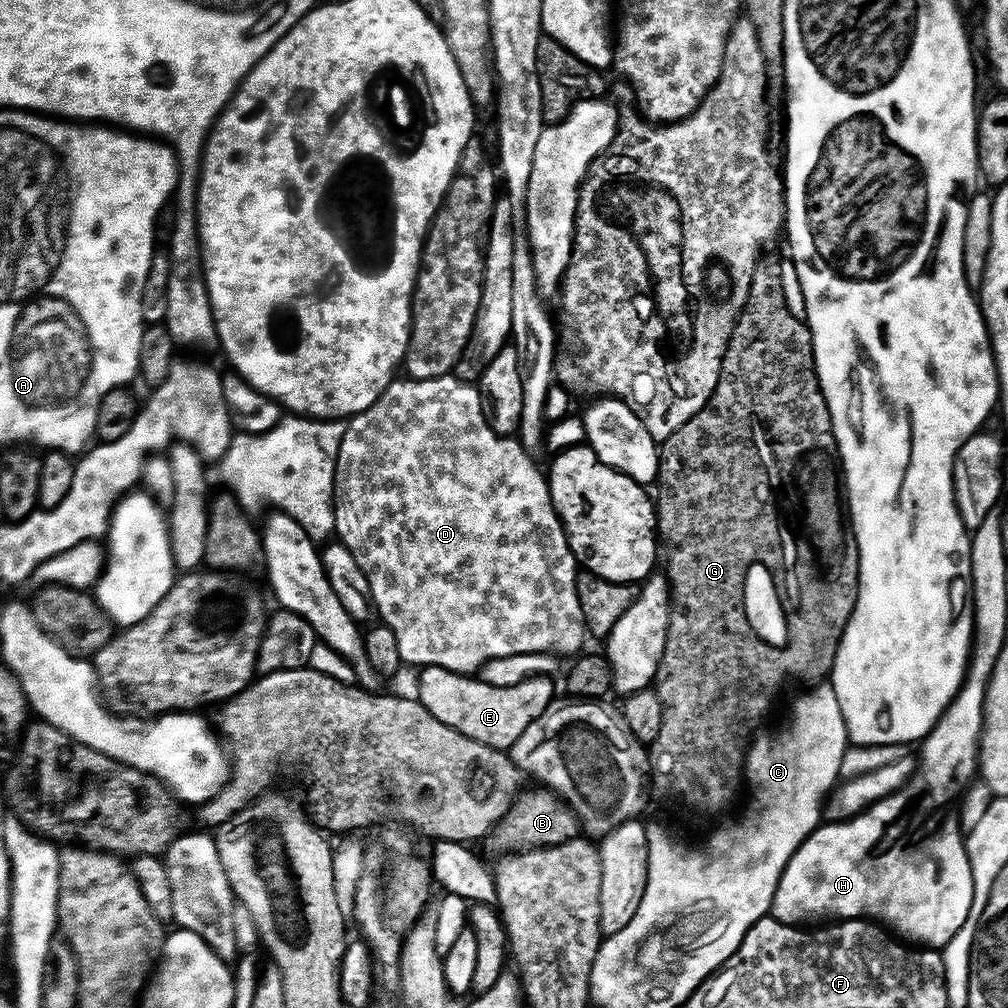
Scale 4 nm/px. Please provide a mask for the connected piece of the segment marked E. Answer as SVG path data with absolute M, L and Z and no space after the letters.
M426 668L419 675L418 699L430 714L434 714L434 718L438 718L438 722L466 734L466 738L474 742L501 750L510 750L535 720L543 721L549 715L552 699L556 696L555 686L543 674L509 688L484 684L479 678L445 668Z

